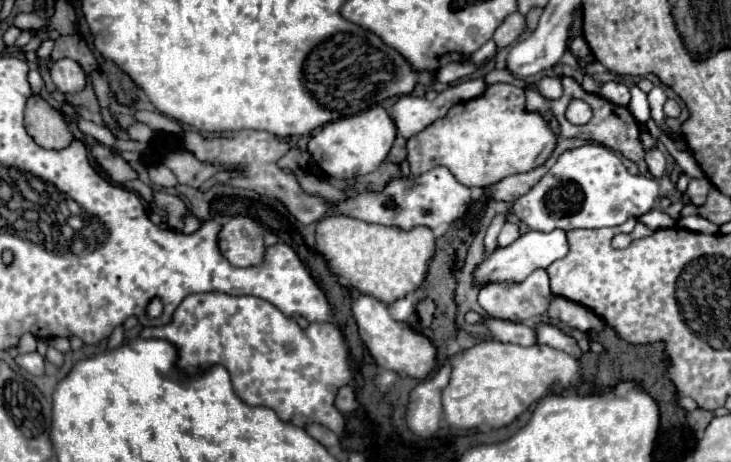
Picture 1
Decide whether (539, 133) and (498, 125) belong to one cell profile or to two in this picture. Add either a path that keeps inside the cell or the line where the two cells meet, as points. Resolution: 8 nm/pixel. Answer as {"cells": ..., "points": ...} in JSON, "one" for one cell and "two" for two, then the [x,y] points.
{"cells":"one","points":[[519,132]]}

